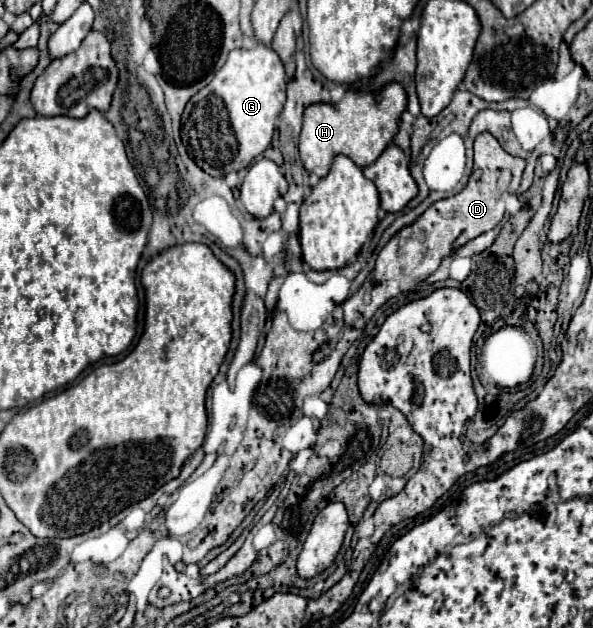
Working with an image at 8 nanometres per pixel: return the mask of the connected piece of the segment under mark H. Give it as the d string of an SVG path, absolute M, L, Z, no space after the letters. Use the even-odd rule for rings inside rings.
M390 83L378 95L348 89L342 103L336 107L326 103L310 105L304 111L304 125L300 133L300 159L304 169L318 177L326 177L336 155L350 157L362 169L372 165L398 133L398 121L406 105L408 97L400 83Z

